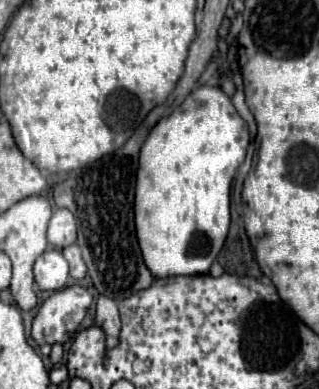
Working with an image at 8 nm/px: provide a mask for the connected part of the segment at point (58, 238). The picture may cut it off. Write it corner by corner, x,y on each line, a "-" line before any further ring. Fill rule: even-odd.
57,209
47,227
47,241
55,249
65,249
77,239
77,223
69,209

